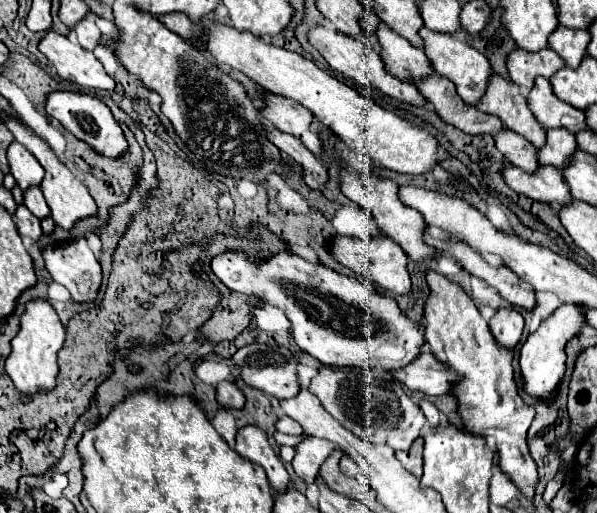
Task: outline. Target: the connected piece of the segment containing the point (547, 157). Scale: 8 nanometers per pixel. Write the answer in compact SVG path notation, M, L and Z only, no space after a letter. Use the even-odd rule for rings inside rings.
M547 130L547 144L539 150L539 164L565 168L577 152L575 136L567 130Z

